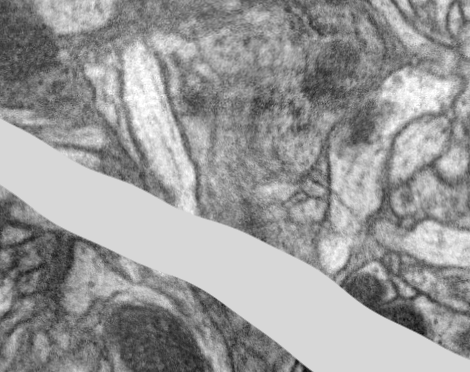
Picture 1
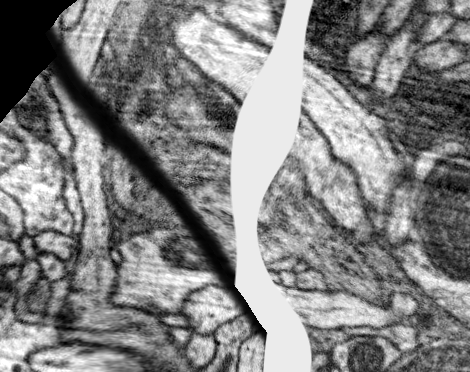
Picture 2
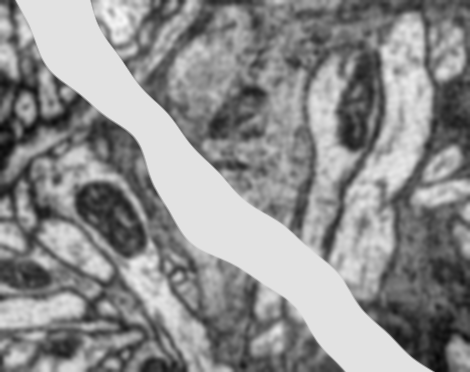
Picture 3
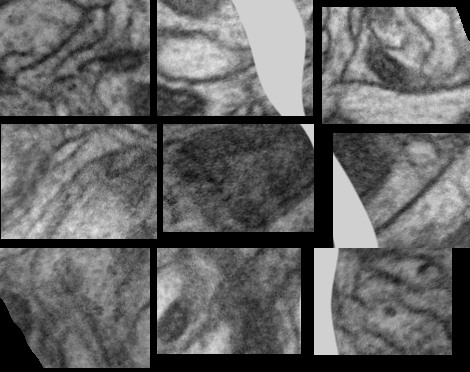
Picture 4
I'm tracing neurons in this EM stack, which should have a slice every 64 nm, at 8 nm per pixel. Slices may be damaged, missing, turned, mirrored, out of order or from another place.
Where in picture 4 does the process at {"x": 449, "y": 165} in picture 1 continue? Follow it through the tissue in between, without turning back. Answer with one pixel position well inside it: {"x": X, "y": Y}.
{"x": 122, "y": 4}

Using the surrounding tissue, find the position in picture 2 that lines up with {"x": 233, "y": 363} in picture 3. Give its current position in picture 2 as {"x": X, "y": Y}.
{"x": 391, "y": 289}

